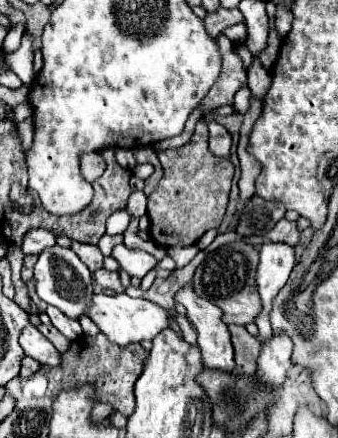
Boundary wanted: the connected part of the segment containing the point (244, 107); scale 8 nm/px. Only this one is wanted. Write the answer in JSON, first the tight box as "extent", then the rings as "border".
{"extent":[234,83,252,115],"border":[[[245,83],[245,86],[241,88],[234,97],[234,107],[237,112],[244,115],[250,106],[250,99],[252,93],[248,87],[248,84]]]}

